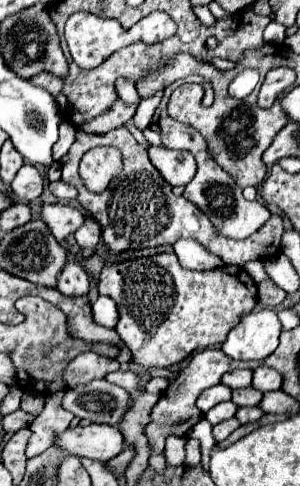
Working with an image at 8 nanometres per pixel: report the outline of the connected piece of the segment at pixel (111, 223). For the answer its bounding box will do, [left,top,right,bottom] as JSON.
[61,127,283,267]

